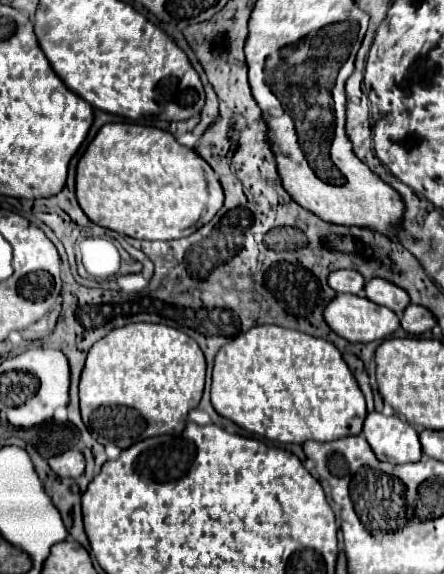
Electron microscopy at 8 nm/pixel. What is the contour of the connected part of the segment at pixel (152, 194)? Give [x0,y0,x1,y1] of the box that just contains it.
[75,123,223,241]

